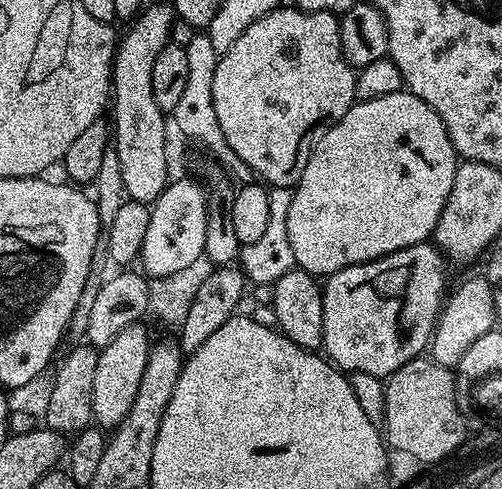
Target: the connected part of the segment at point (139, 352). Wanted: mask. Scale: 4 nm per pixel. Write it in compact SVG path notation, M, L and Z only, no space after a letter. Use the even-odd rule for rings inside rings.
M143 323L126 326L104 348L99 349L100 357L94 373L94 398L92 399L92 419L101 429L116 429L130 413L135 394L138 393L142 374L145 373L150 349L148 332Z

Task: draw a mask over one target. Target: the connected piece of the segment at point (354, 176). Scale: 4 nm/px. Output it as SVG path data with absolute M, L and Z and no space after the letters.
M401 90L394 94L382 94L382 98L357 100L350 110L346 110L344 117L335 126L328 128L322 134L322 138L316 143L306 162L306 170L302 170L300 181L292 188L290 210L286 214L286 234L290 234L290 250L294 250L296 267L314 277L327 278L351 264L365 264L386 254L394 254L394 250L425 243L435 233L438 218L450 198L457 163L458 157L450 142L450 134L446 134L446 126L442 118L438 118L438 114L434 114L432 107L422 98L407 90Z

